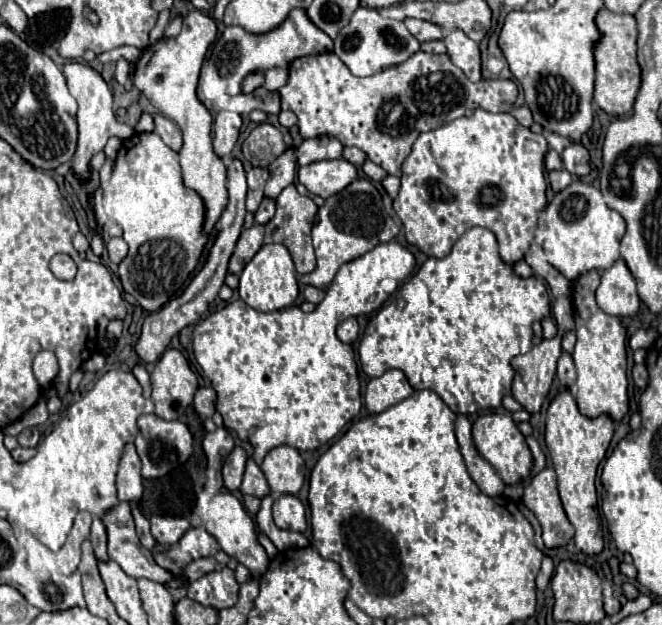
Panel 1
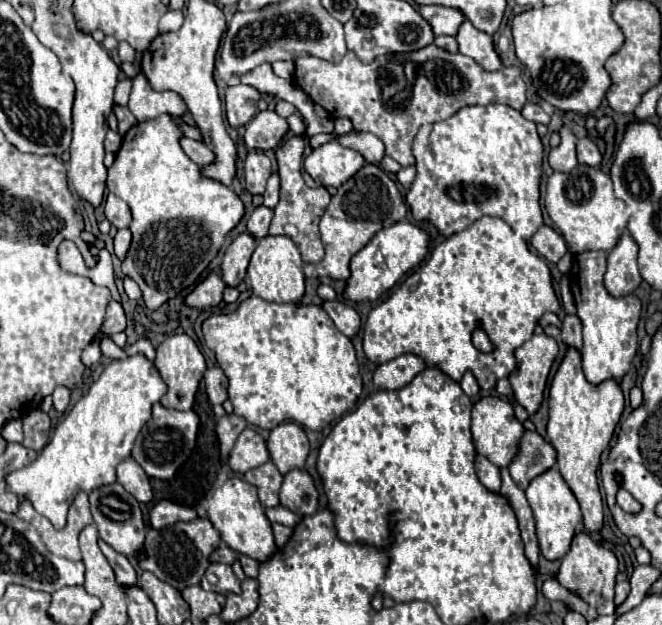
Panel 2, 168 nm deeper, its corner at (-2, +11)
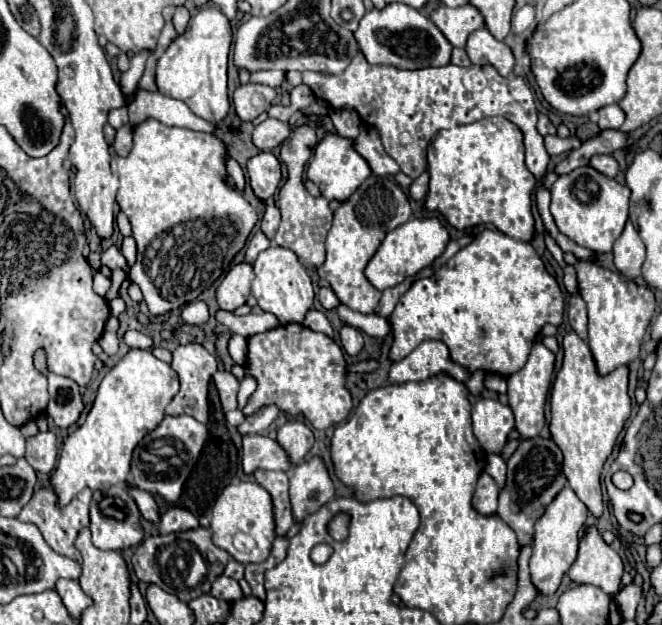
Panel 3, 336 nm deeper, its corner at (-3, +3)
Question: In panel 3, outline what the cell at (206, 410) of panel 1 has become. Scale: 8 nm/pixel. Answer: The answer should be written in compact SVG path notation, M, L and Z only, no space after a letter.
M218 370L214 374L214 384L218 388L218 394L220 394L220 402L222 402L222 408L224 412L230 412L230 410L236 410L238 408L238 402L236 402L236 394L238 394L238 380L232 372L222 372Z

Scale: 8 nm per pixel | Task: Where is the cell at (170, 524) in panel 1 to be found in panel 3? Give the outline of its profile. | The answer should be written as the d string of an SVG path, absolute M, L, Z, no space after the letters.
M170 508L160 524L158 524L158 530L160 534L170 534L170 532L182 532L182 530L192 530L192 528L198 528L198 518L190 512L190 510L184 510L184 508Z

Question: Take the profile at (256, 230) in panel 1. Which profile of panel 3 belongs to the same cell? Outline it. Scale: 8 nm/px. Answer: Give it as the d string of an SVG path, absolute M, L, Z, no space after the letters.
M250 264L234 266L226 274L226 278L218 286L218 290L216 290L218 308L234 312L242 304L246 304L246 300L250 296L250 282L252 282L252 278L254 278L254 270L252 270Z

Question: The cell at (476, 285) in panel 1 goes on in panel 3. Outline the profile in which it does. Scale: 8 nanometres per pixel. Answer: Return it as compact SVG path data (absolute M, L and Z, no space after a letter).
M482 230L482 232L474 238L474 242L472 242L470 246L466 246L464 250L460 250L460 252L458 252L444 268L440 268L432 278L420 278L420 280L416 280L416 282L400 296L396 308L394 308L392 316L390 316L392 336L394 336L392 348L390 348L390 358L392 358L394 362L398 362L398 360L406 358L406 356L408 356L420 342L424 342L424 340L442 340L442 342L450 348L452 360L458 362L458 364L462 364L462 366L468 368L470 372L484 370L484 372L488 372L488 374L510 376L512 372L518 372L520 368L524 368L524 364L526 364L526 360L528 360L528 352L530 352L532 344L536 342L536 336L538 336L540 328L542 328L544 324L554 324L554 326L560 326L560 324L562 324L562 318L564 318L565 312L564 307L565 300L564 296L562 296L562 290L560 290L560 286L558 286L558 282L548 274L544 262L538 258L538 254L536 254L536 250L532 248L530 242L518 242L518 240L514 240L514 238L510 238L510 236L506 236L506 234L498 232L498 230Z

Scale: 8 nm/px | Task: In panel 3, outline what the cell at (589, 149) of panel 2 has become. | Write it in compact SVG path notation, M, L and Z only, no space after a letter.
M594 156L590 160L590 166L596 168L598 172L610 176L610 178L614 178L620 172L620 166L618 166L618 162L616 162L614 156Z

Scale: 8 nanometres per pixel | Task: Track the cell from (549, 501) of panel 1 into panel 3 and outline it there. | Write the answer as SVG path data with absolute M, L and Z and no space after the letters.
M564 486L562 492L552 500L546 508L544 516L536 522L536 534L532 544L532 558L530 558L530 578L538 594L554 594L562 582L562 576L576 560L578 552L578 530L584 526L588 516L586 504L574 494L570 486Z

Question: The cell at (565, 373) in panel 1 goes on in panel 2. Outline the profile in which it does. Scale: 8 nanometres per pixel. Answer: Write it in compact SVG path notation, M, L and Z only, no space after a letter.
M565 316L563 318L561 338L569 348L581 350L581 320L577 316Z

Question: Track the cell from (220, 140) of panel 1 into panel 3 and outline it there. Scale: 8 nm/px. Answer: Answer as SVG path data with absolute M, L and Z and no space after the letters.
M248 82L248 84L236 88L232 102L234 102L236 114L240 116L240 120L252 122L258 114L268 110L268 106L274 102L276 96L278 96L276 88Z

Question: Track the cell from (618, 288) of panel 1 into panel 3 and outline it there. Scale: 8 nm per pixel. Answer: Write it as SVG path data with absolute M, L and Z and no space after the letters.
M630 220L626 222L626 228L620 234L620 238L614 242L612 252L614 252L614 264L622 276L626 276L630 280L640 276L646 248L644 248L644 242L640 240L640 236L638 236L638 232Z

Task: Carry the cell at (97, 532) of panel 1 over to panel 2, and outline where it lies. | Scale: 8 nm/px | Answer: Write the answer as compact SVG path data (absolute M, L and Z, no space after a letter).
M99 538L99 548L101 548L101 552L105 554L107 562L111 564L111 568L113 568L113 572L115 572L115 576L117 576L117 582L119 582L121 586L123 586L123 584L137 584L137 574L135 574L131 562L129 562L123 554L115 552L115 550L113 550L111 546L107 546L101 538Z

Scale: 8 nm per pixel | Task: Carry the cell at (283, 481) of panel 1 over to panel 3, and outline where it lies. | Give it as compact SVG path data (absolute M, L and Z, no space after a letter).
M288 420L278 430L278 442L290 454L292 464L298 464L306 456L306 452L312 448L314 434L312 434L312 430L304 422Z

